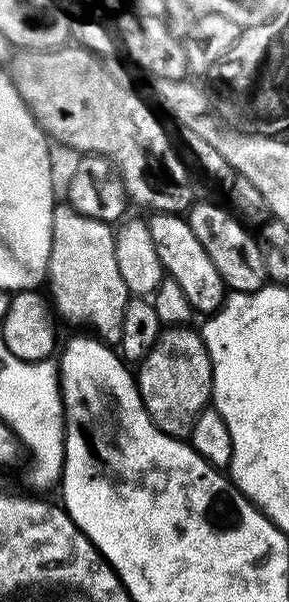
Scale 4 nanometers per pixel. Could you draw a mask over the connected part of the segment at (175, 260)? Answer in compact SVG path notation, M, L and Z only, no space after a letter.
M155 213L150 216L147 228L153 235L153 246L157 249L157 257L161 257L164 272L181 285L185 297L189 297L192 312L210 317L223 306L225 298L225 284L221 273L217 273L217 265L209 261L209 253L197 241L193 229L189 229L183 215L165 215Z

